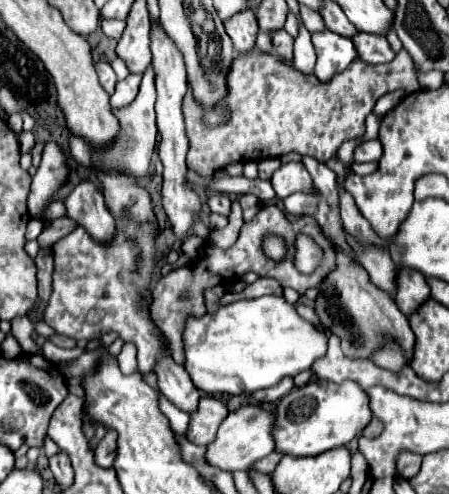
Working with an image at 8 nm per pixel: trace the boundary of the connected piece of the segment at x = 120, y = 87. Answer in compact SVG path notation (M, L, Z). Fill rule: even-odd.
M129 75L127 79L119 81L117 83L117 89L115 89L113 97L111 97L111 107L113 109L119 109L119 107L129 105L137 97L139 81L141 81L141 75Z

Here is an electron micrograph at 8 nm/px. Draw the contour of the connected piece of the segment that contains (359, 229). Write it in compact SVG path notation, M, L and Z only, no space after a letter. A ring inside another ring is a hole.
M337 185L337 191L339 191L339 211L341 211L341 219L343 219L343 227L347 229L347 233L355 235L361 243L373 243L373 245L389 245L389 241L383 241L379 239L371 225L367 223L367 219L359 213L353 197L341 187Z

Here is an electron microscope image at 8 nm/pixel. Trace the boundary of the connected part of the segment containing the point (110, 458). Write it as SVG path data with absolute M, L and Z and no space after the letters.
M109 429L95 449L95 463L101 465L101 467L111 467L113 461L115 461L115 449L117 449L115 431Z

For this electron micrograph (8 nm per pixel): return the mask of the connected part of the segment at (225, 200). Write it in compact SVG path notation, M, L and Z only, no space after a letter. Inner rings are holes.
M215 193L215 195L211 195L209 201L207 201L207 205L209 205L211 213L229 215L229 211L231 211L231 199L229 199L229 195L225 195L225 193Z

